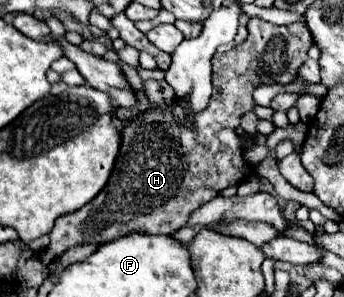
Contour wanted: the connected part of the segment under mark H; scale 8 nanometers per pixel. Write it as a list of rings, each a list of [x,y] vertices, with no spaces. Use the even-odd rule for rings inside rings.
[[[252,18],[248,24],[248,38],[234,46],[226,54],[214,54],[212,58],[212,84],[214,94],[206,110],[198,112],[196,116],[188,118],[184,112],[184,106],[174,102],[174,106],[166,112],[162,108],[152,108],[146,114],[140,114],[132,122],[128,122],[122,128],[122,148],[120,156],[116,160],[114,172],[104,186],[104,190],[88,204],[84,204],[80,210],[64,214],[56,220],[52,232],[50,232],[50,244],[44,252],[40,252],[40,260],[48,266],[54,260],[58,260],[68,248],[80,246],[80,244],[104,244],[110,240],[116,240],[120,236],[132,234],[132,232],[144,232],[144,234],[174,234],[182,226],[186,226],[190,214],[206,204],[208,200],[216,198],[220,190],[226,186],[238,186],[244,180],[250,178],[252,166],[242,160],[242,144],[236,136],[236,128],[240,126],[240,118],[252,110],[254,98],[252,92],[256,88],[256,82],[260,84],[288,84],[298,78],[298,68],[308,60],[308,50],[312,46],[310,30],[304,24],[290,24],[290,26],[276,26],[270,22],[264,22],[260,18]],[[182,120],[190,120],[196,124],[196,130],[180,124]]]

